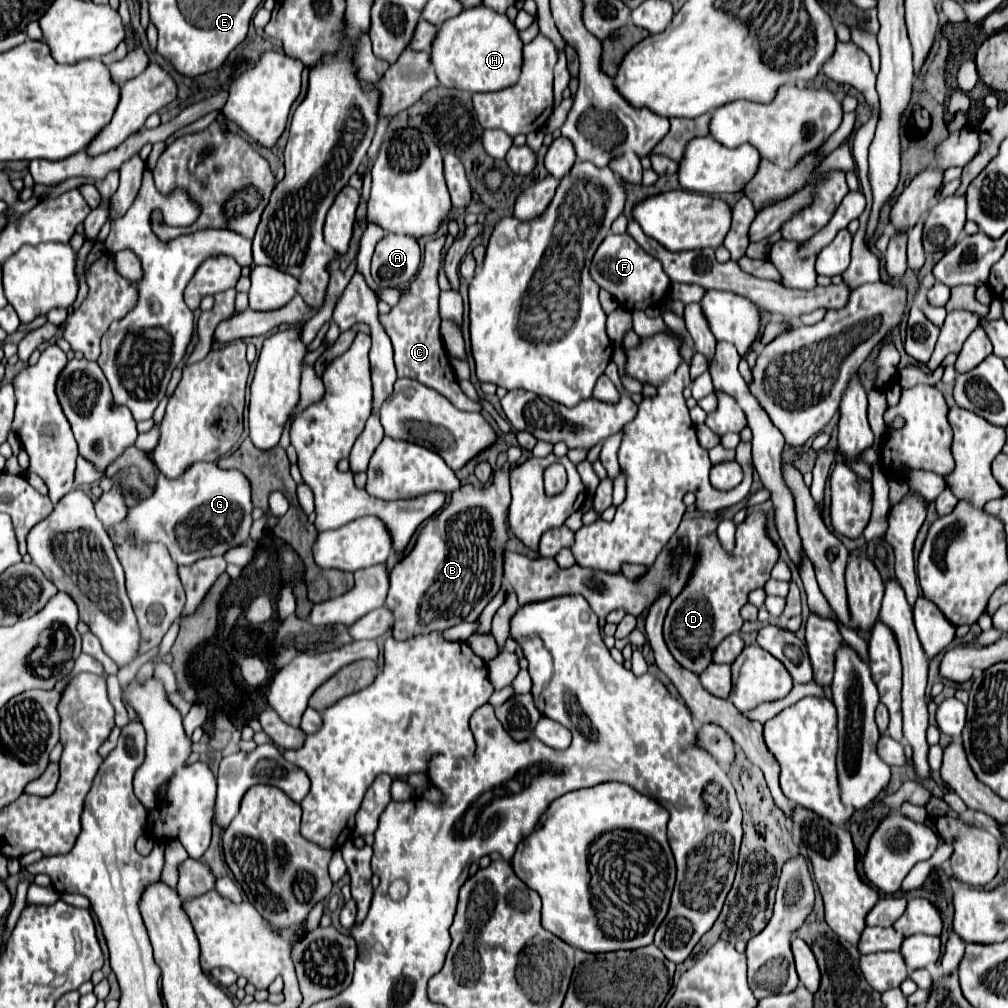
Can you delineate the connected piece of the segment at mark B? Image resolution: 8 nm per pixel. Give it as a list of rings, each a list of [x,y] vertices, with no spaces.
[[[509,466],[495,472],[495,480],[487,490],[475,488],[471,484],[451,494],[447,506],[439,512],[439,516],[429,518],[421,528],[421,542],[399,560],[391,572],[391,588],[385,600],[385,606],[393,610],[393,638],[407,640],[413,636],[441,632],[459,622],[473,622],[477,614],[489,604],[489,600],[499,592],[503,584],[503,548],[509,538],[507,528],[507,508],[511,502],[509,494]]]

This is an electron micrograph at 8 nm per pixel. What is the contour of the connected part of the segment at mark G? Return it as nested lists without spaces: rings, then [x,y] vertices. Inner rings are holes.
[[[195,462],[189,472],[181,474],[181,478],[165,478],[161,472],[157,476],[157,490],[153,496],[141,500],[139,504],[127,510],[123,522],[107,528],[113,544],[119,546],[143,546],[145,542],[163,542],[177,564],[193,564],[207,556],[223,556],[229,548],[243,544],[249,538],[251,528],[251,484],[239,470],[221,470],[213,462]]]

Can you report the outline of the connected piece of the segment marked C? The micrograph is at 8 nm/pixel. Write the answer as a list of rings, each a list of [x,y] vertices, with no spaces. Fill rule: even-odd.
[[[443,236],[435,238],[435,240],[429,240],[425,244],[423,260],[421,260],[421,266],[419,266],[419,272],[417,272],[415,280],[409,284],[407,292],[401,294],[399,302],[391,308],[391,312],[379,316],[379,320],[381,320],[381,324],[385,326],[385,332],[391,338],[399,378],[413,378],[413,380],[437,390],[459,410],[481,412],[481,406],[477,402],[473,402],[471,398],[467,398],[463,394],[463,390],[459,388],[457,378],[455,378],[455,370],[449,364],[449,356],[445,352],[445,346],[443,346],[443,340],[441,340],[441,334],[439,334],[441,318],[439,318],[439,284],[437,284],[437,276],[439,276],[439,270],[441,270],[441,250],[443,250],[443,246],[445,246]]]

